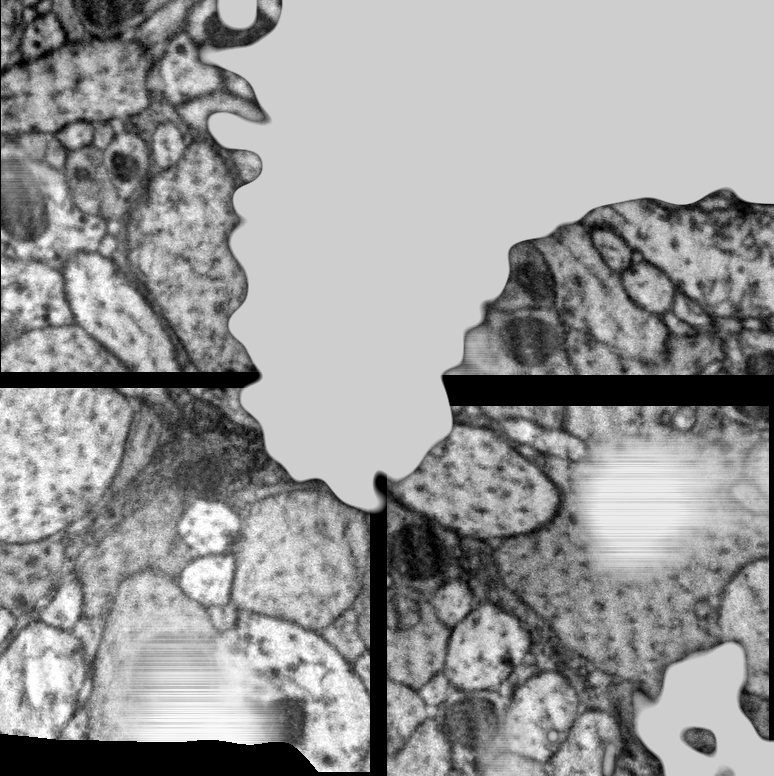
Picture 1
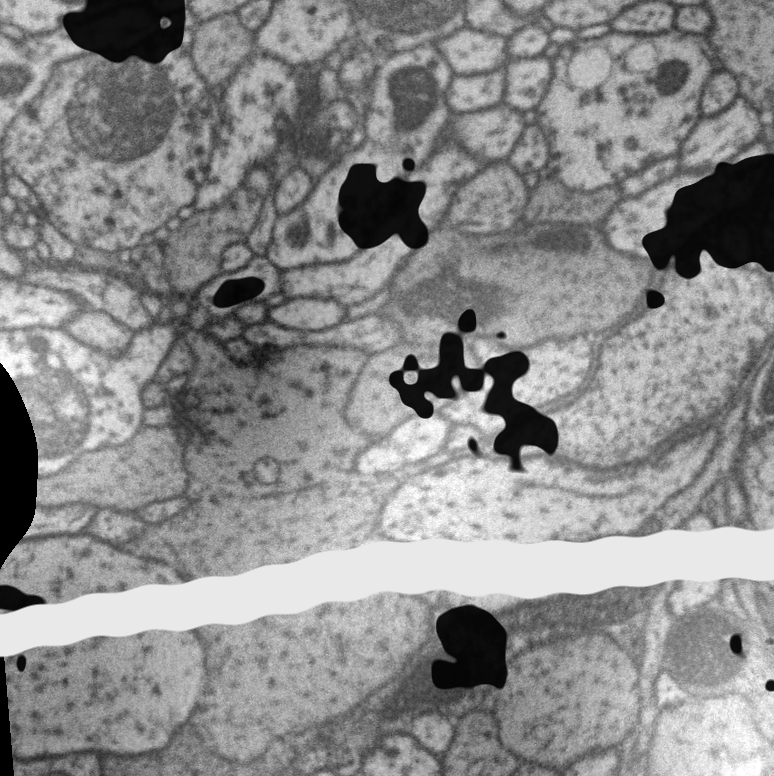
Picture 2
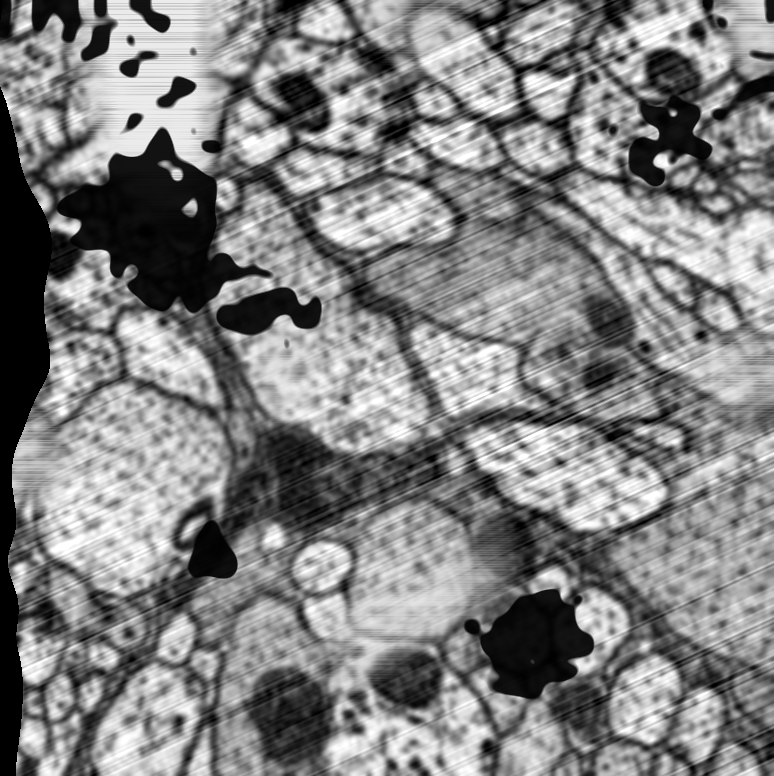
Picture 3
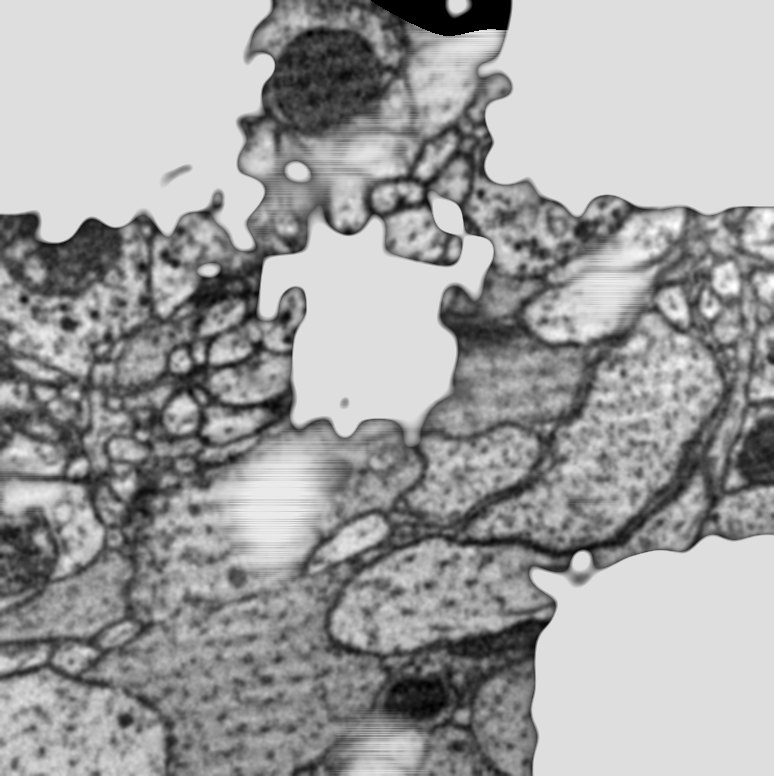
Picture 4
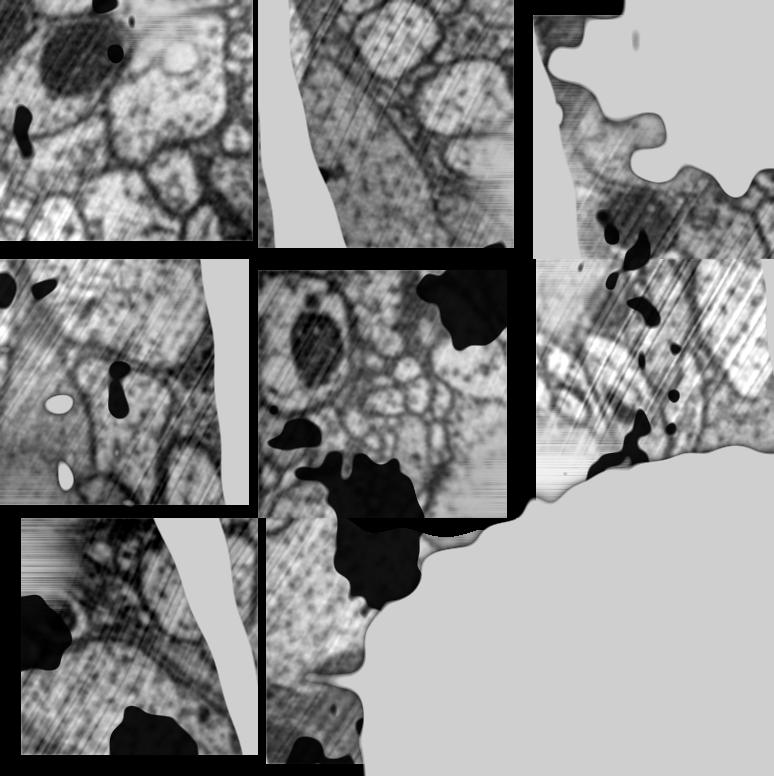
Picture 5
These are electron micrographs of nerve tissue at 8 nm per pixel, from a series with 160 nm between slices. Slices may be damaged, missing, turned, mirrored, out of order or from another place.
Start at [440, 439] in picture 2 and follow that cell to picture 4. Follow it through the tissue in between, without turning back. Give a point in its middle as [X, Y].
[361, 534]

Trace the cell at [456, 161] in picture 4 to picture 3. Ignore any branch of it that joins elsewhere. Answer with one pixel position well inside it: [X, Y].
[430, 103]

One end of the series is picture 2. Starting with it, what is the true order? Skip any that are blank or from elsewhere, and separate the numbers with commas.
2, 4, 1, 3, 5

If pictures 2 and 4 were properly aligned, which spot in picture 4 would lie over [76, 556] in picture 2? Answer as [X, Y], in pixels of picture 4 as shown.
[55, 691]

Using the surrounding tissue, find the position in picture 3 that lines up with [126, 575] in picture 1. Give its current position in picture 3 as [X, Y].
[234, 623]

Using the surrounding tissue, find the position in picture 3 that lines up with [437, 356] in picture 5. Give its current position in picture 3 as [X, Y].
[676, 195]

